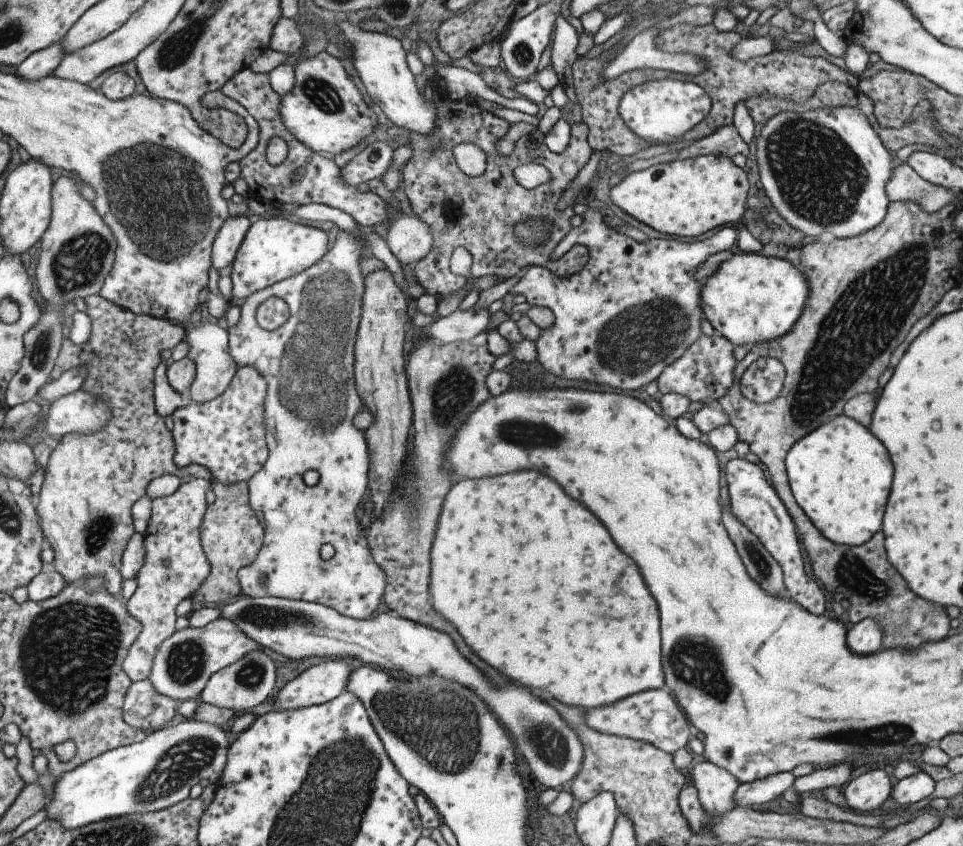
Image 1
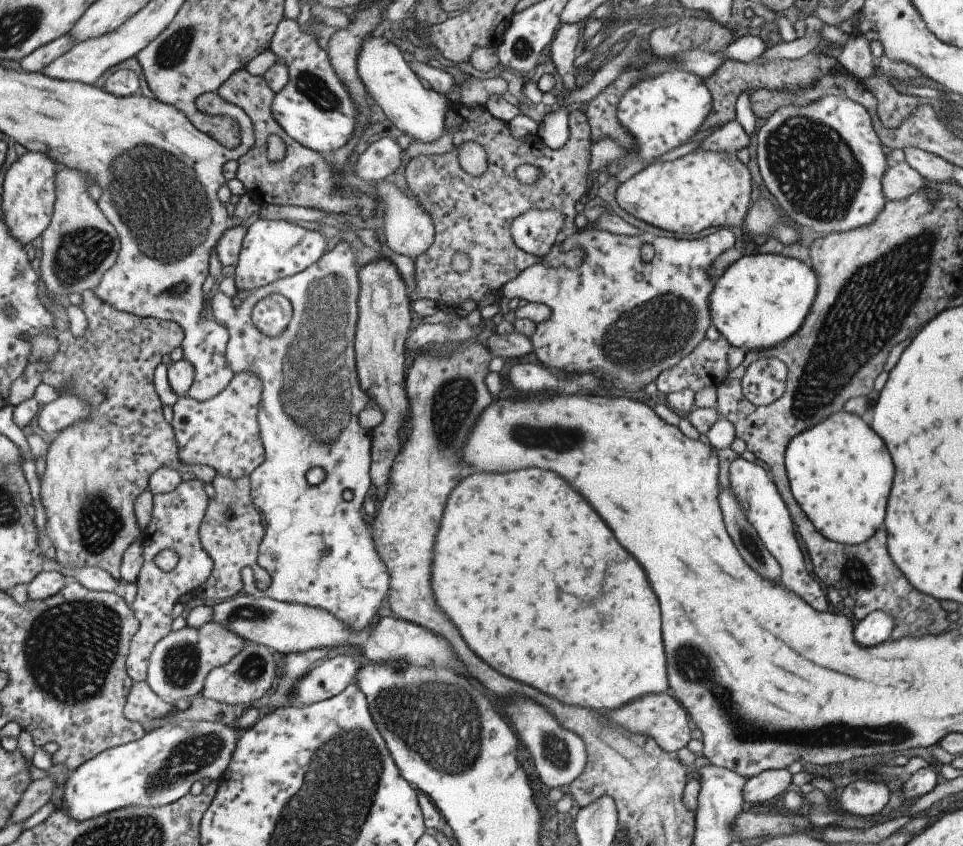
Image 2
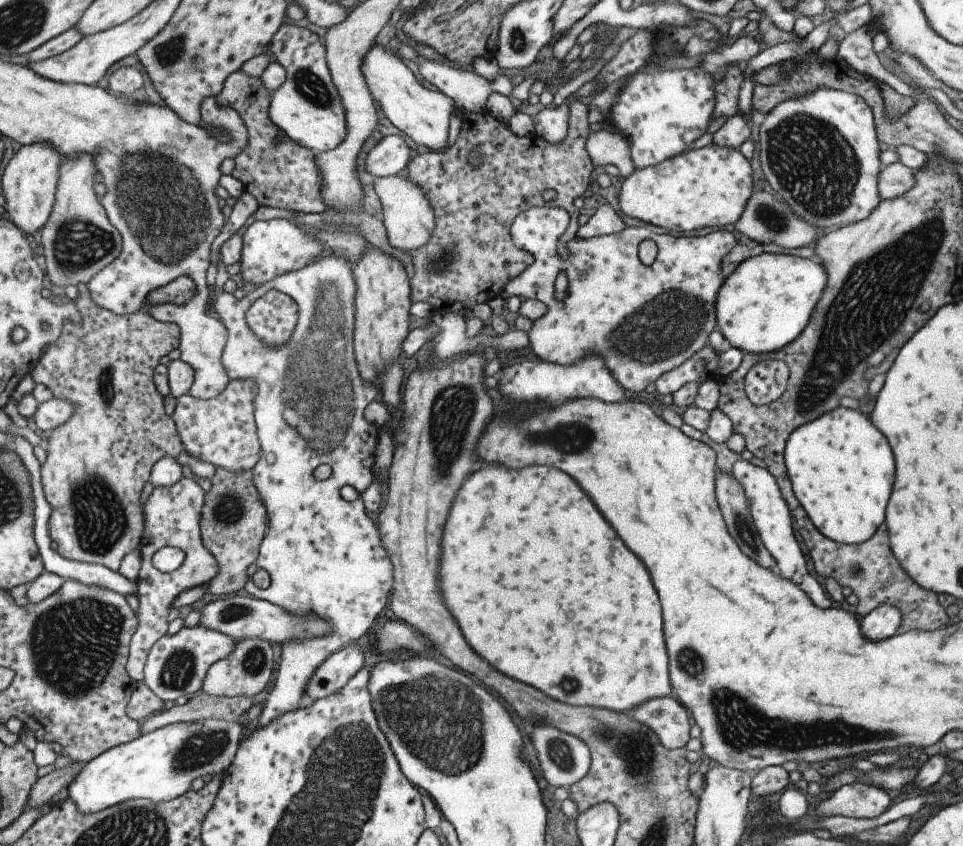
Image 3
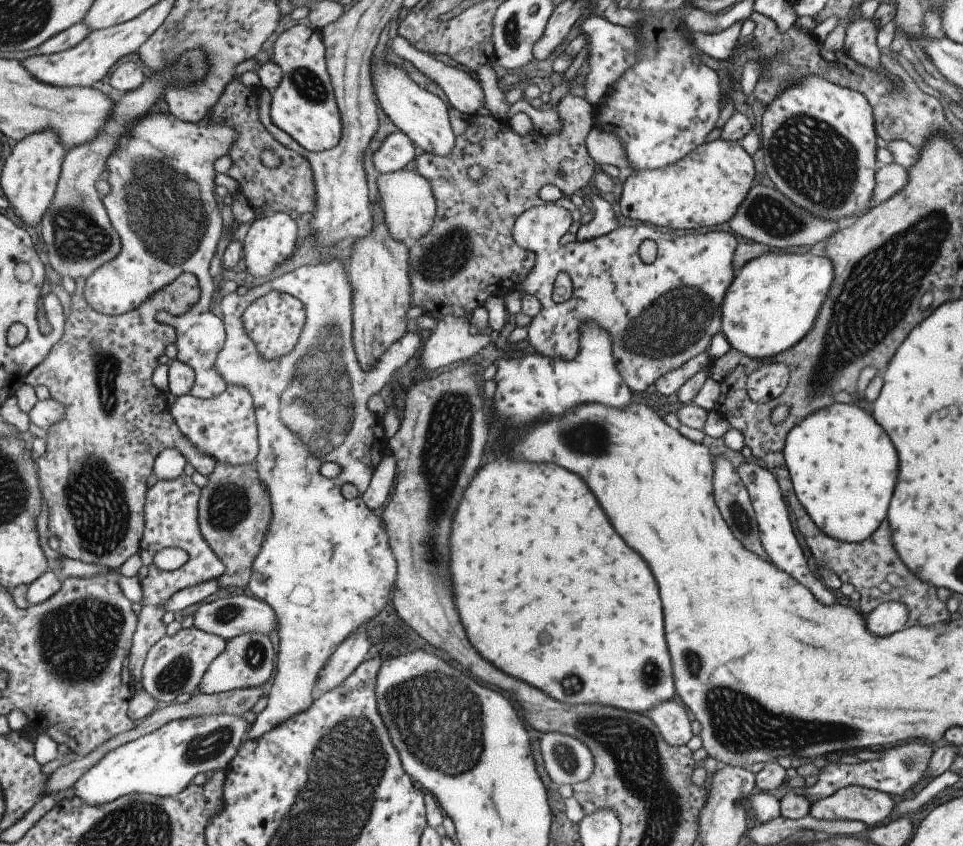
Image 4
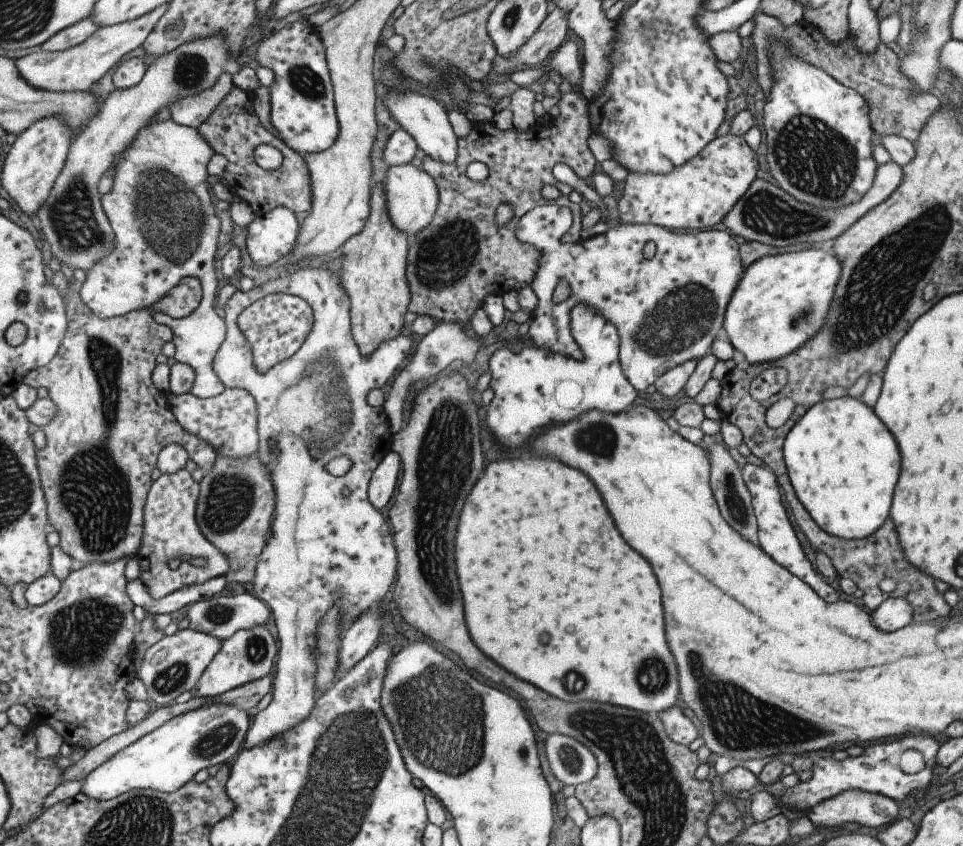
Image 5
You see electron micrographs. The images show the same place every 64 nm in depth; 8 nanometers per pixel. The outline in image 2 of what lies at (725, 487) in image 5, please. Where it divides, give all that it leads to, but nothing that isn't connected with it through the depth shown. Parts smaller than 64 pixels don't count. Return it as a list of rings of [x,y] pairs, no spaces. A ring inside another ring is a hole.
[[[718,486],[719,494],[717,495],[717,502],[723,514],[723,524],[725,530],[729,534],[729,538],[733,540],[735,548],[739,550],[741,558],[757,572],[763,574],[765,578],[771,578],[773,582],[779,576],[779,565],[767,552],[767,549],[760,541],[758,534],[753,530],[753,526],[745,520],[741,506],[737,502],[737,498],[733,496],[733,492],[721,490]]]

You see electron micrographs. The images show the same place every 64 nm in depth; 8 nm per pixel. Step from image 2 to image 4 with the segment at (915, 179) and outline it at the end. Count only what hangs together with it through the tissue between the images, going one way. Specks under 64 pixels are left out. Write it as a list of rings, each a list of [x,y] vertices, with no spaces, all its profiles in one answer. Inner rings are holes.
[[[897,163],[878,165],[874,174],[875,186],[871,194],[871,205],[875,206],[895,192],[899,192],[907,184],[907,172]]]

